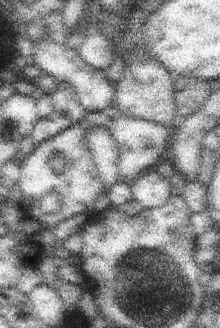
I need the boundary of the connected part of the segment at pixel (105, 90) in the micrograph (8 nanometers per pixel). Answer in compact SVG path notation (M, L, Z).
M40 40L34 46L34 63L46 70L48 75L54 76L56 81L69 83L75 87L79 104L84 110L102 112L106 108L116 106L116 83L106 78L105 70L98 70L82 60L77 50L72 50L67 44L58 44L54 40Z

